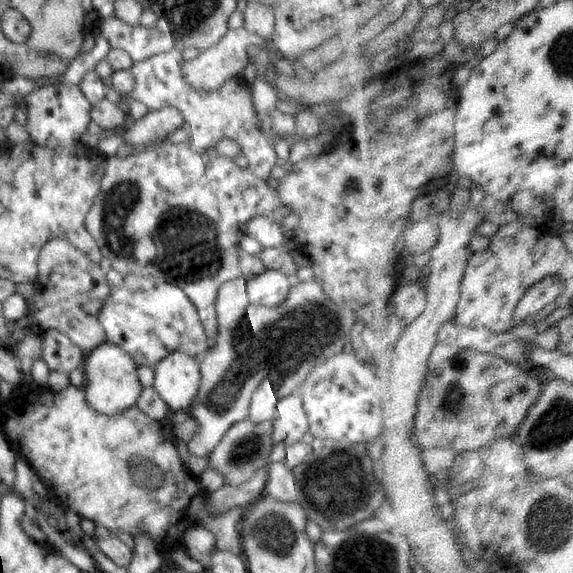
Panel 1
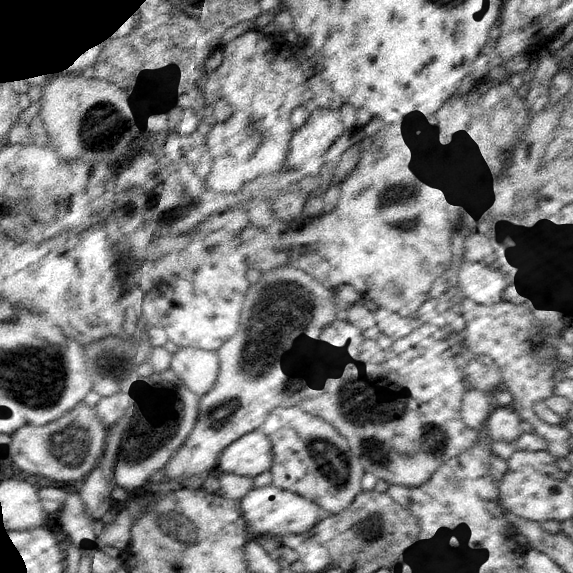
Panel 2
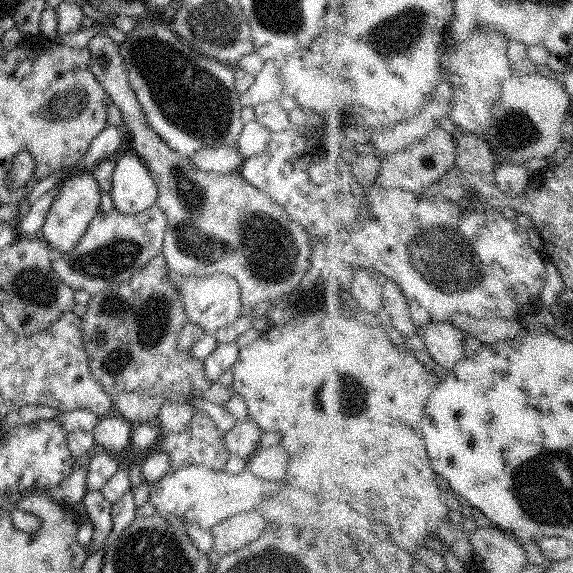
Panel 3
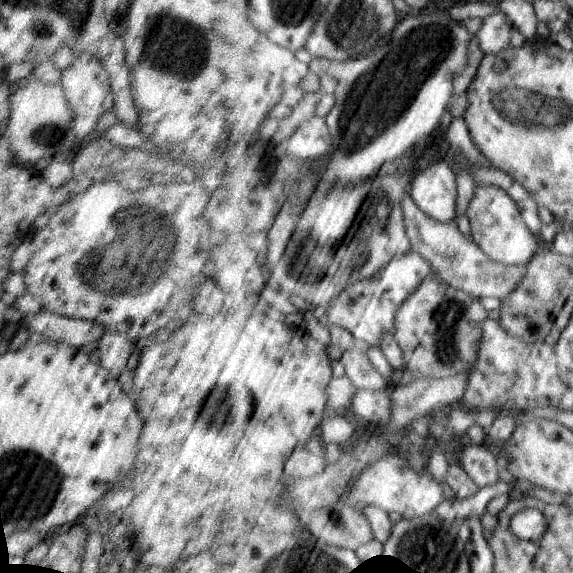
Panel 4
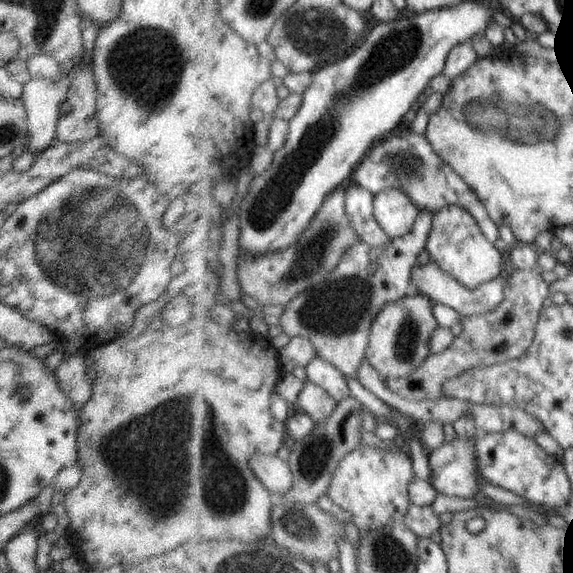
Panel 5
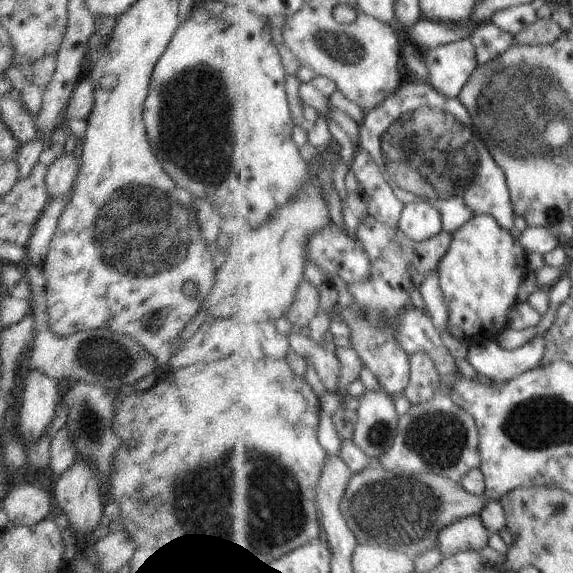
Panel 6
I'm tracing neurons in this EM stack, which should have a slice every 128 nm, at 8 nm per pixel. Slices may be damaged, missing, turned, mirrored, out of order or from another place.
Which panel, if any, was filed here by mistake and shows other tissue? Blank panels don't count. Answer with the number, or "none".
none

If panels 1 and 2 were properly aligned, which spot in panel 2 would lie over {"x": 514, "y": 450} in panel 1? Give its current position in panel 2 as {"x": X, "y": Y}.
{"x": 92, "y": 185}

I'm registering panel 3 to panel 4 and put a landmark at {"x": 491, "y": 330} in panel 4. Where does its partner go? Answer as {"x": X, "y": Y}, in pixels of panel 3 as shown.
{"x": 81, "y": 330}

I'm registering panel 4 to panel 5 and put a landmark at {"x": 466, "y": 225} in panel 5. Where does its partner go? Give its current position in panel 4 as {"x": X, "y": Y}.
{"x": 503, "y": 216}

